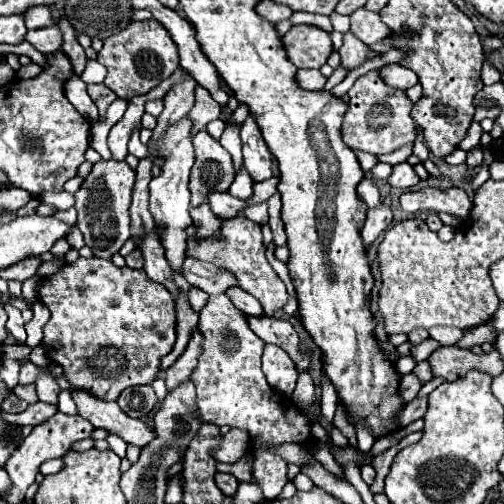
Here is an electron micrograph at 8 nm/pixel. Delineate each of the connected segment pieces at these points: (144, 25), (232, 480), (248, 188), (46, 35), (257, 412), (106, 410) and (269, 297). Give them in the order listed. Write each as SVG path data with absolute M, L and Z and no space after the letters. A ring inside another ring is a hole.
M143 20L143 22L131 22L129 28L125 26L121 32L111 34L103 40L103 48L97 52L97 60L107 68L105 86L111 88L117 98L131 100L135 96L143 96L149 90L153 90L159 82L169 78L173 70L179 66L177 60L177 46L157 24L157 20Z
M219 474L219 476L215 478L215 482L217 482L219 490L221 490L225 496L231 496L231 494L237 490L237 486L239 486L239 482L237 482L237 478L235 478L233 474Z
M245 168L235 176L235 180L233 180L233 184L229 186L227 192L229 192L231 196L235 196L235 198L241 198L241 200L245 200L245 198L251 196L251 192L253 192L253 180L251 180L251 176L245 172Z
M57 25L29 30L25 40L37 48L39 52L43 52L43 54L60 50L63 44L62 33Z
M211 296L207 306L199 312L199 330L205 336L203 354L191 376L197 388L197 408L203 422L213 422L217 426L231 426L249 432L251 436L251 456L253 456L253 478L261 484L265 498L273 500L287 484L287 462L267 450L259 450L261 444L281 444L297 442L307 444L311 440L311 422L295 408L291 398L273 392L261 370L261 352L265 342L257 338L243 312L237 310L231 300L221 296Z
M71 390L71 396L77 404L77 414L89 420L95 428L105 428L111 434L119 434L127 444L135 444L139 448L153 440L153 428L127 416L115 402L101 400L87 390Z
M245 216L223 220L221 228L209 238L191 236L187 240L187 252L185 254L187 254L187 258L209 262L209 264L215 264L215 266L231 272L237 278L237 284L245 292L249 292L251 296L257 296L257 300L263 306L265 316L275 316L275 312L281 310L289 300L285 284L281 282L277 272L271 268L269 260L265 258L265 244L263 244L261 226L247 220Z

